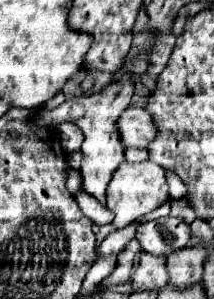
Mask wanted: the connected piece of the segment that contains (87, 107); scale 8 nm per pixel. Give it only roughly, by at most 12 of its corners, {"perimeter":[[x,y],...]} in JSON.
{"perimeter":[[129,77],[101,93],[69,97],[33,123],[75,123],[81,145],[81,189],[105,205],[123,161],[117,119],[129,107]]}

